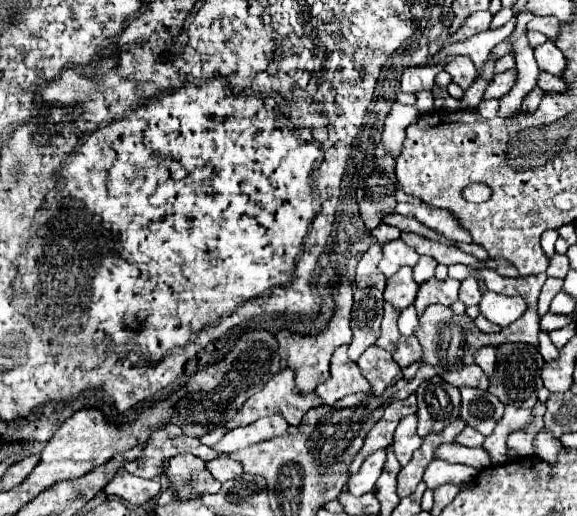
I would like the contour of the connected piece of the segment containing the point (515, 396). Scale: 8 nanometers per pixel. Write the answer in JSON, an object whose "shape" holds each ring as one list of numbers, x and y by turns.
{"shape":[[504,343,496,347,498,361,496,361,496,371,490,377,490,387,488,391,496,395,504,405,518,405,522,409,532,409,536,405,536,393,542,387,542,377,540,371,544,367,544,359,538,353,536,347,526,345,526,343]]}

